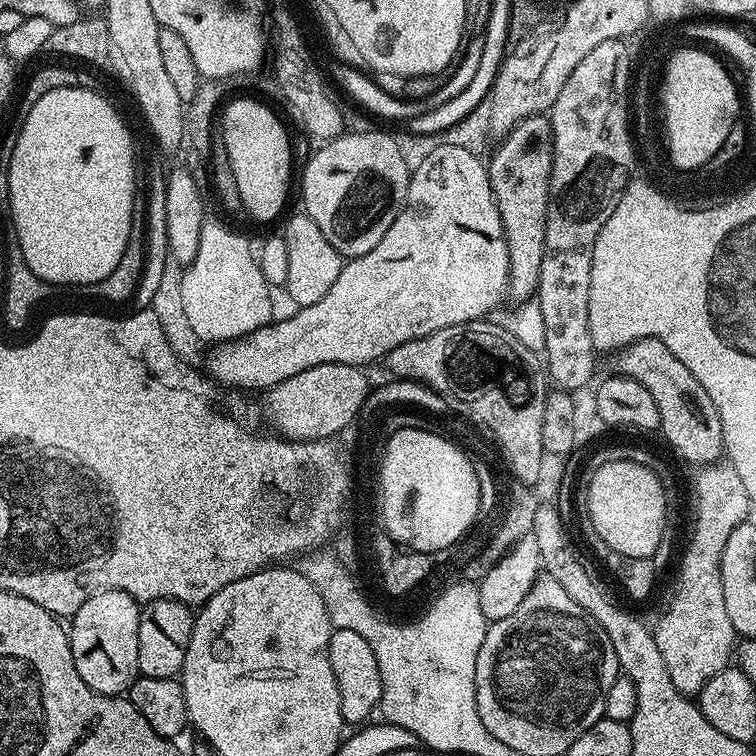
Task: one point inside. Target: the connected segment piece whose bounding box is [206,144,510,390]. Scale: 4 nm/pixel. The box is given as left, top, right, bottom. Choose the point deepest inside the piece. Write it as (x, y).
(444, 261)

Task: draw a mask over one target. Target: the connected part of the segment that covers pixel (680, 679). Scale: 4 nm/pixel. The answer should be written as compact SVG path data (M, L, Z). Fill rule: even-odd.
M717 462L701 467L699 469L700 477L696 480L696 525L692 528L692 537L688 540L688 549L684 552L684 557L680 560L680 585L676 588L676 597L672 600L672 605L664 612L664 617L657 624L654 624L654 635L658 642L658 651L662 654L662 662L666 662L666 670L670 670L670 682L674 682L676 689L689 698L695 697L702 690L702 686L706 682L710 682L710 678L714 678L714 674L718 674L723 668L729 667L730 661L734 656L734 645L737 643L738 637L736 631L732 629L730 622L730 614L726 614L726 597L722 595L722 574L720 573L720 563L722 562L722 550L726 546L726 538L730 538L733 530L739 524L745 523L749 519L748 511L750 505L748 503L748 495L746 494L746 486L742 486L742 478L738 478L738 470L734 470L731 463Z

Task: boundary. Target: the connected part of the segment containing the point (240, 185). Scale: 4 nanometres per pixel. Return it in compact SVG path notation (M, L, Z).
M248 96L231 100L223 105L222 115L218 120L218 135L225 140L227 157L230 158L243 211L249 212L256 220L276 220L288 200L288 183L292 180L292 140L288 137L289 125L284 125L276 117L275 110L260 100L251 100Z

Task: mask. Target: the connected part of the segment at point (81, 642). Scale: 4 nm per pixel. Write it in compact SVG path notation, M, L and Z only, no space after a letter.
M106 590L94 594L70 620L70 639L74 666L86 682L103 696L127 693L138 678L138 622L141 605L122 590Z

